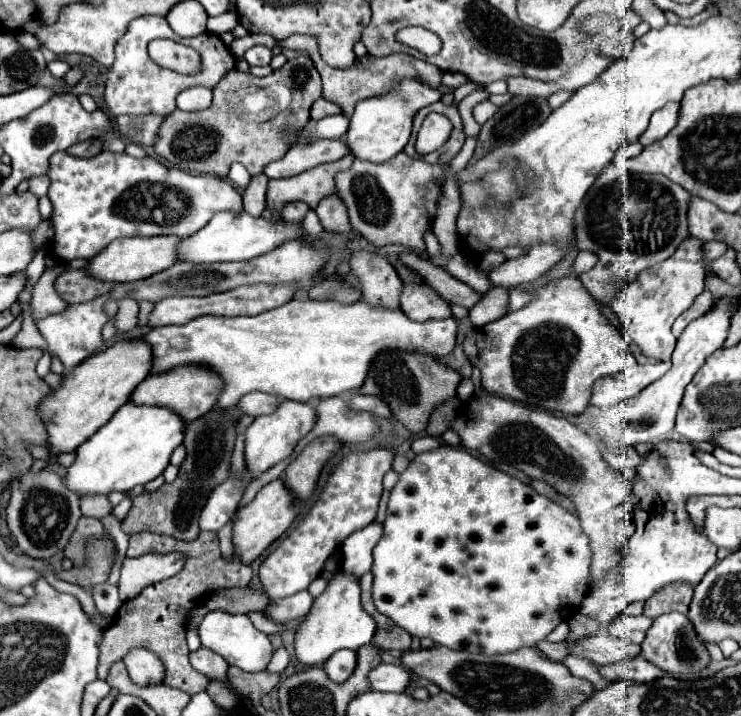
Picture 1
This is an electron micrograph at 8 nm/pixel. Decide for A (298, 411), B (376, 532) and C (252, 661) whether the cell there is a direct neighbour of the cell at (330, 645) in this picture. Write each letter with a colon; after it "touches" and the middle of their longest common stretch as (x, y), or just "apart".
A: apart
B: touches (350, 573)
C: apart

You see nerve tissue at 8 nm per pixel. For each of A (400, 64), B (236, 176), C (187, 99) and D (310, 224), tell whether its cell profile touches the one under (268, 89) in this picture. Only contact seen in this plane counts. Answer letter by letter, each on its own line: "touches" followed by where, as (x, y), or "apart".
A: touches (315, 68)
B: touches (242, 165)
C: touches (198, 110)
D: apart

